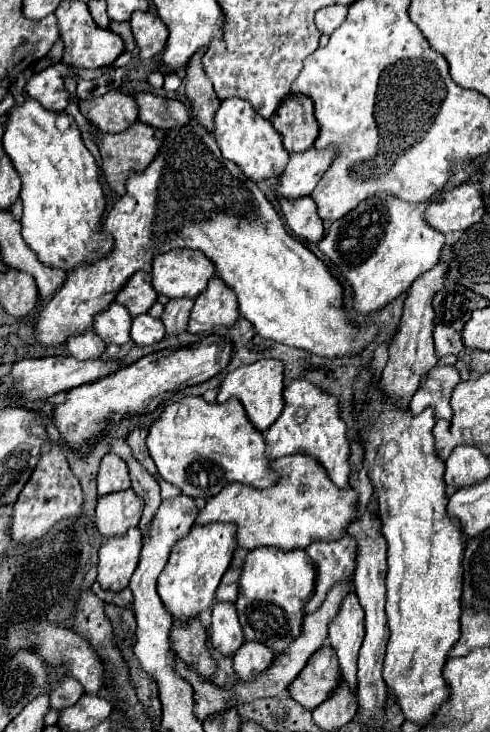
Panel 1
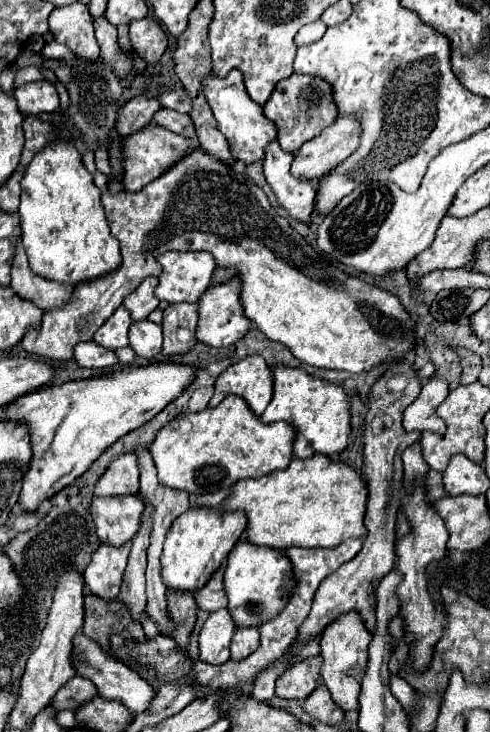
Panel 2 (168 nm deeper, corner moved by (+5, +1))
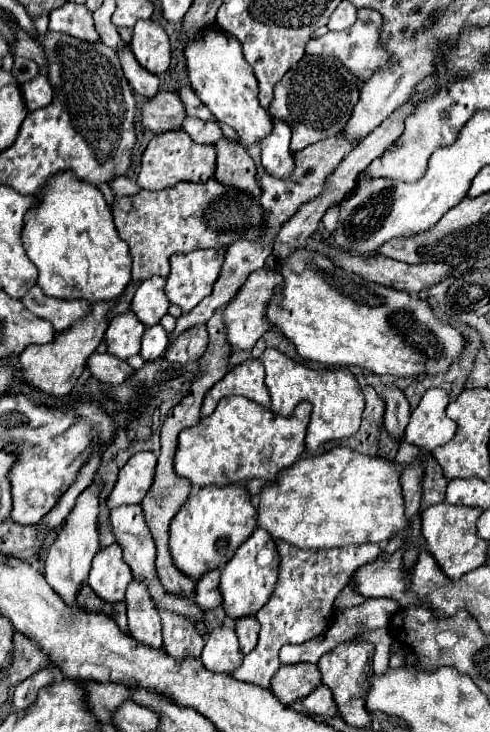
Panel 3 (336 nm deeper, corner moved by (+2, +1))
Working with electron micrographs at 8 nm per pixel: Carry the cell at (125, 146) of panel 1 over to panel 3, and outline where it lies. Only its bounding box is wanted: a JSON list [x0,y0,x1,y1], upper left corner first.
[137,131,215,189]

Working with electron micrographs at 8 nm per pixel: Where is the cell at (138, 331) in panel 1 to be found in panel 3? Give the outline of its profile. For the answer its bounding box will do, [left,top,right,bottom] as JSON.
[139,325,169,361]

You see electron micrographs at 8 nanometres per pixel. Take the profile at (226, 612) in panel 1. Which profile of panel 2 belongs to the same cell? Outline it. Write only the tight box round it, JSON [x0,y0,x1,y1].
[200,609,234,663]

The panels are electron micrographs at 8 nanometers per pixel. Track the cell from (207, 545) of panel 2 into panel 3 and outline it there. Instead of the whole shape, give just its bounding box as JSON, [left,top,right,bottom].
[169,485,257,581]

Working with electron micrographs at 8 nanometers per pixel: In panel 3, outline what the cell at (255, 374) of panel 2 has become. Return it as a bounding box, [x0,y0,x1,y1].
[203,359,271,415]

